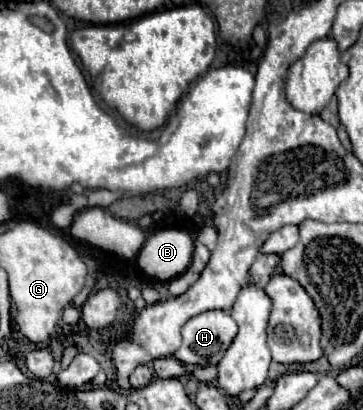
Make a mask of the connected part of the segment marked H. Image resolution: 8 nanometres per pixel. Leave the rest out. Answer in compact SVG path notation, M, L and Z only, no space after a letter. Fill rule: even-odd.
M223 310L193 316L181 330L183 344L175 358L193 366L217 366L237 334L235 320Z

